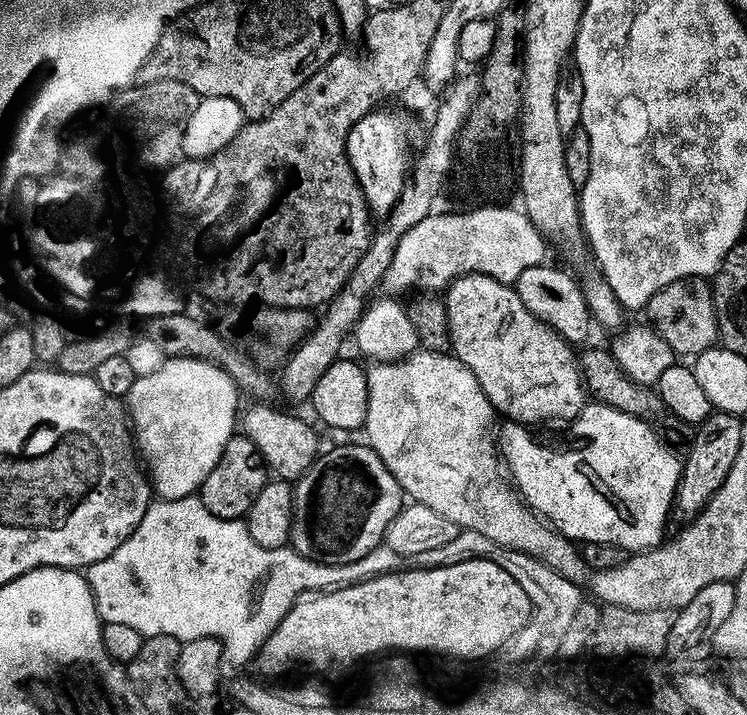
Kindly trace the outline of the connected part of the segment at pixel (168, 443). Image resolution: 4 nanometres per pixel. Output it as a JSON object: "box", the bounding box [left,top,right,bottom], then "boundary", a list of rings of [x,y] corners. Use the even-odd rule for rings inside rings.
{"box":[126,356,240,500],"boundary":[[[194,356],[165,359],[154,374],[136,377],[126,397],[126,411],[135,447],[159,499],[177,500],[199,493],[206,474],[214,470],[226,442],[237,431],[240,398],[224,368]]]}

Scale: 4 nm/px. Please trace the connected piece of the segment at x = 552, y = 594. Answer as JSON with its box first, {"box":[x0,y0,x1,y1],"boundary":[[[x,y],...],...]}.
{"box":[414,530,582,605],"boundary":[[[461,530],[458,538],[446,542],[446,546],[438,546],[438,550],[426,550],[426,554],[418,554],[414,557],[414,560],[421,568],[439,568],[446,564],[457,564],[463,560],[473,558],[492,560],[496,565],[501,565],[529,594],[535,594],[539,601],[549,605],[552,598],[554,600],[558,600],[558,598],[564,598],[564,600],[570,598],[572,600],[572,596],[582,596],[581,589],[576,584],[562,578],[556,571],[550,570],[542,561],[535,559],[533,556],[525,556],[520,551],[510,551],[500,547],[494,542],[490,542],[490,538],[486,538],[483,534],[477,532]]]}

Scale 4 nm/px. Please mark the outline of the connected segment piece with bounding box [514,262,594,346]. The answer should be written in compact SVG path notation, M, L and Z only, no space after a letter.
M550 263L532 265L518 275L514 283L518 298L522 298L526 310L530 310L530 314L534 314L534 318L546 322L546 326L554 329L562 339L567 340L573 346L583 345L588 331L594 328L594 321L586 306L586 298L580 289L579 279L575 275L572 277L570 273L563 272L560 268L555 268Z

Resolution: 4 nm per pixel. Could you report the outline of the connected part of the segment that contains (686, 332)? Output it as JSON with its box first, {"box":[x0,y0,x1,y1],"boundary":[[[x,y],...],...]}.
{"box":[646,276,717,358],"boundary":[[[687,276],[662,286],[658,294],[651,296],[646,305],[647,323],[651,324],[672,347],[673,353],[680,352],[684,358],[695,358],[699,352],[717,343],[716,311],[712,301],[712,285],[703,276]]]}

